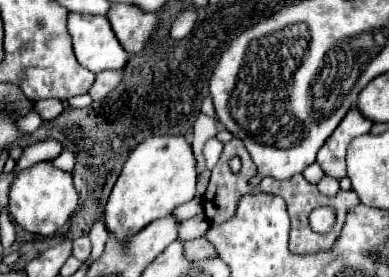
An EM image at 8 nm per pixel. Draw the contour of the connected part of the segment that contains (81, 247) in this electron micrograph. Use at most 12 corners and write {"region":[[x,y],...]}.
{"region":[[86,235],[76,237],[72,255],[80,261],[90,257],[92,249]]}

